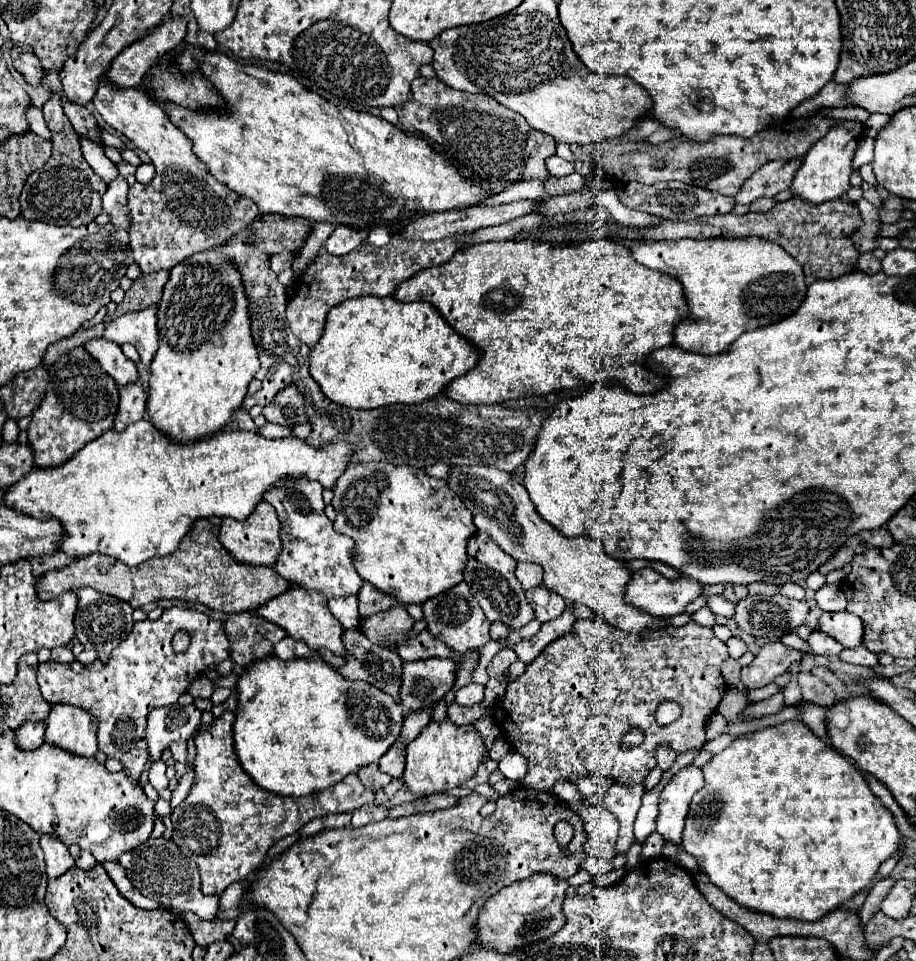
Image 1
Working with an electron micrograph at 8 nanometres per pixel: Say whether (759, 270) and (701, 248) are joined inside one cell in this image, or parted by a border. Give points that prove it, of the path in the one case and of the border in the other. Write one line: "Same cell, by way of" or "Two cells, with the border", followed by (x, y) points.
Same cell, by way of (731, 264)

